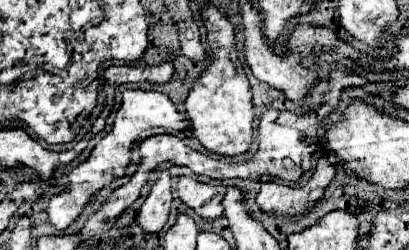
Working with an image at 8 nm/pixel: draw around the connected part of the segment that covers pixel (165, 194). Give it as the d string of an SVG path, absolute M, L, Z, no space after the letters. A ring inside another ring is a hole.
M168 170L160 172L158 182L154 182L148 198L138 212L138 224L146 234L158 234L168 222L172 210L172 180Z

